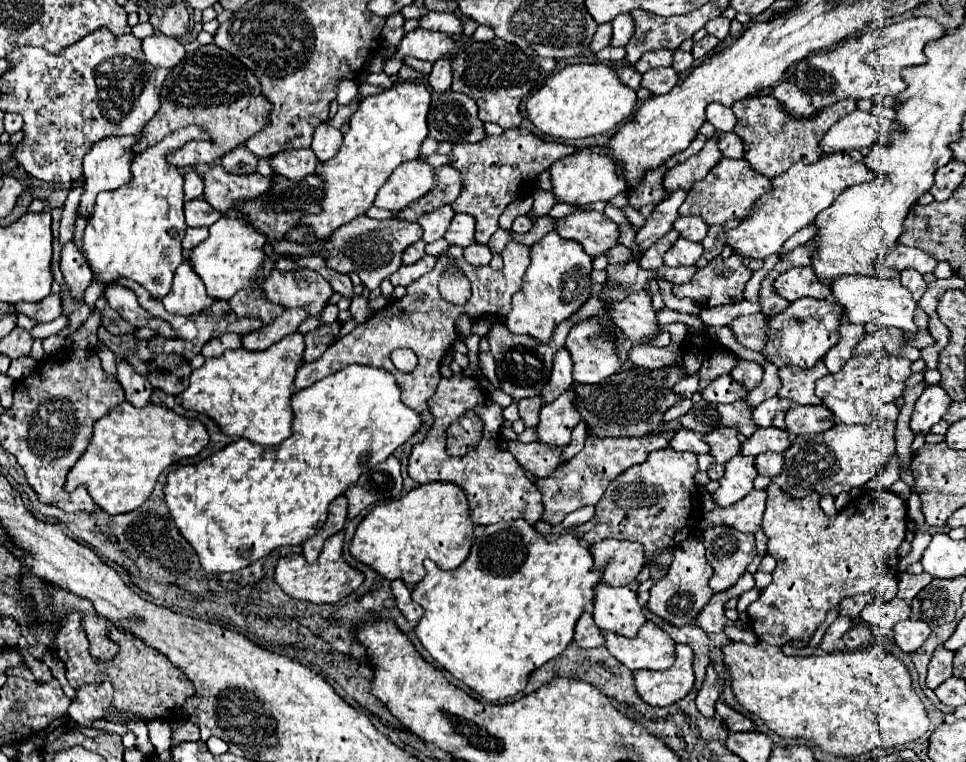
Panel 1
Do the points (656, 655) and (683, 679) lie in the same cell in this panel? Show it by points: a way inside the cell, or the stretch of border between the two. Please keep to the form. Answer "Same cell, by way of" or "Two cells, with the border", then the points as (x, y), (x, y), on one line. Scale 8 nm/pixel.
Two cells, with the border (632, 671), (641, 669), (655, 671), (666, 670), (666, 668), (672, 666), (672, 664), (675, 662), (675, 643)

